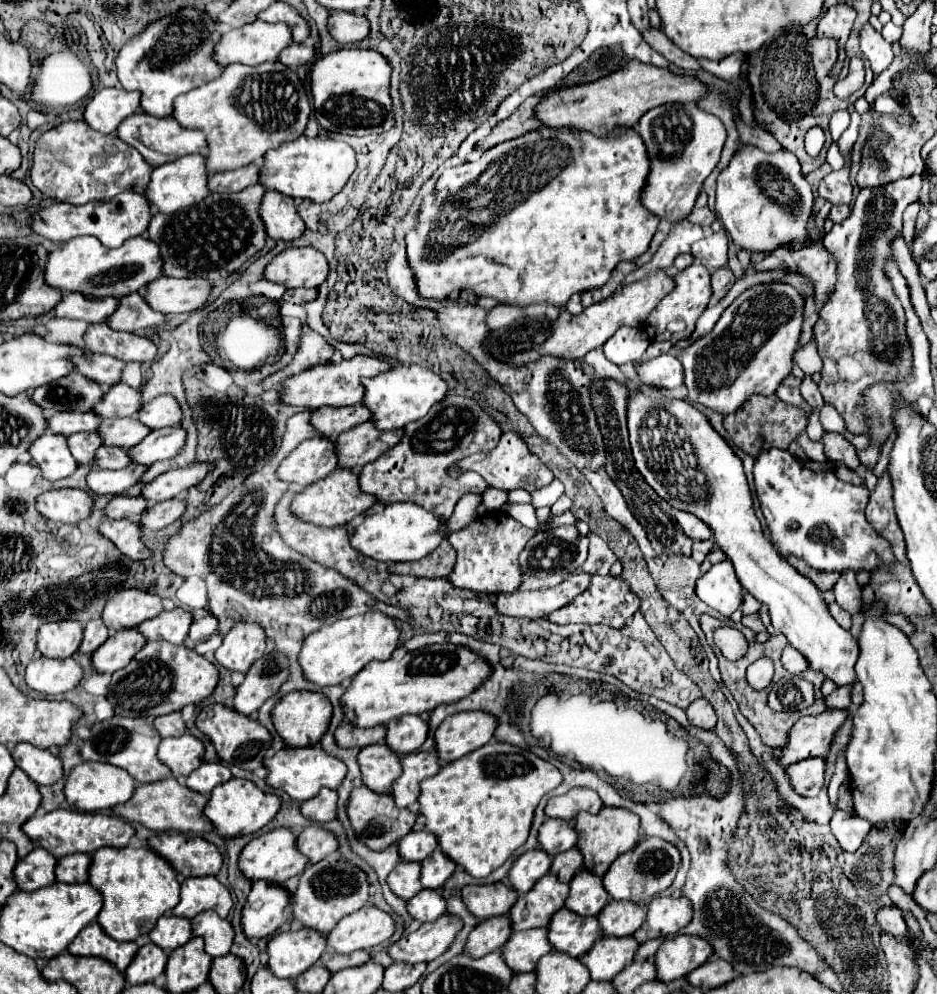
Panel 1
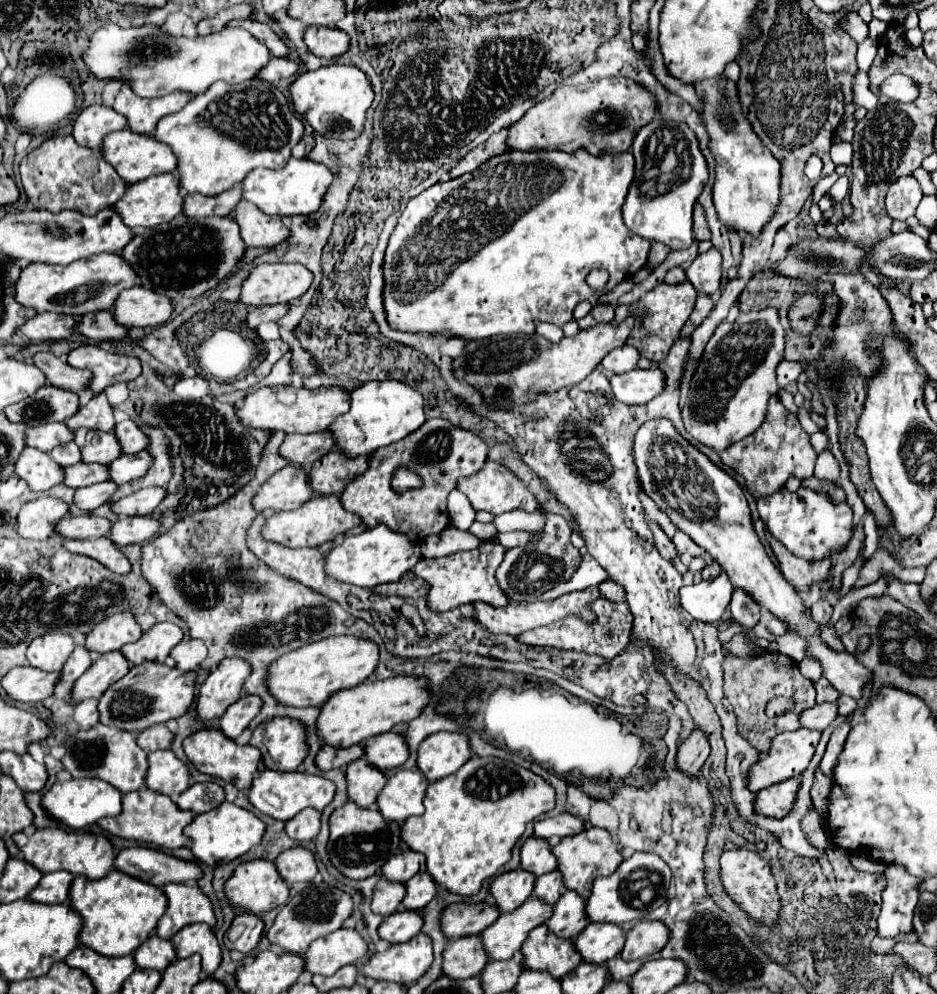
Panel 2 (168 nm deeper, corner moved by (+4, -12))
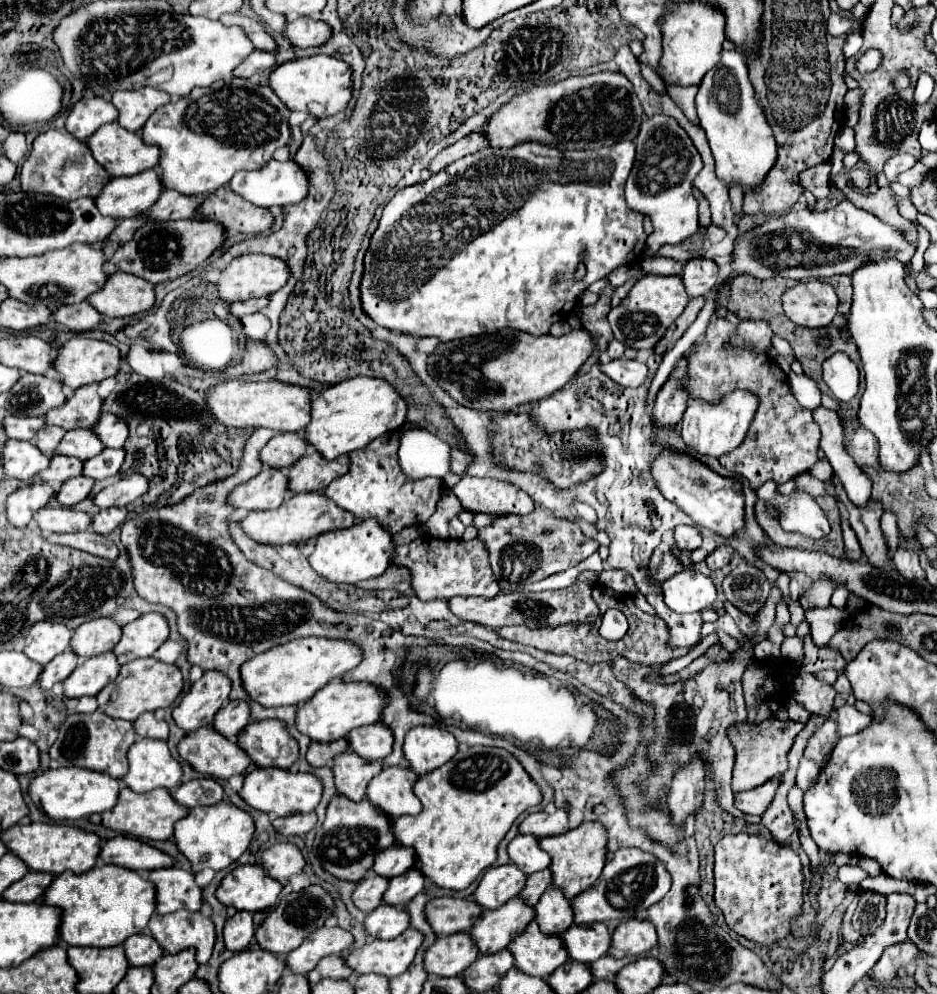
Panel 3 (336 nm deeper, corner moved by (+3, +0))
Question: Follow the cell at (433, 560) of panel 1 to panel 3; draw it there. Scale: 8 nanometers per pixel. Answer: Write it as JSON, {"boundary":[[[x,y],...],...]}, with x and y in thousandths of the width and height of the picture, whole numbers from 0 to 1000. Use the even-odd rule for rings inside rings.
{"boundary":[[[416,568],[416,570],[410,574],[408,580],[388,585],[388,587],[384,587],[382,591],[388,591],[388,593],[423,593],[423,595],[427,595],[427,597],[438,597],[438,593],[440,593],[438,582],[440,582],[440,576],[438,576],[435,570]]]}

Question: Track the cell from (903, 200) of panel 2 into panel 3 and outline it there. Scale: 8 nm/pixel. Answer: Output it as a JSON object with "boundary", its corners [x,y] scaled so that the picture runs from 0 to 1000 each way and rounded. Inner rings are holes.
{"boundary":[[[961,154],[961,156],[950,158],[950,160],[946,162],[946,166],[943,166],[943,168],[946,168],[943,176],[946,176],[948,184],[950,184],[950,186],[958,184],[958,176],[961,176],[963,172],[969,172],[975,164],[978,164],[978,160],[975,160],[973,156],[967,156],[967,154]]]}

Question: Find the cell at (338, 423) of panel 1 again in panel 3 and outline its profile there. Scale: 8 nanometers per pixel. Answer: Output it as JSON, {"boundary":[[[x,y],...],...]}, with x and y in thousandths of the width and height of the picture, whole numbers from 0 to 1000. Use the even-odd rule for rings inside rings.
{"boundary":[[[297,436],[277,454],[277,462],[288,470],[312,470],[331,448],[318,436]]]}

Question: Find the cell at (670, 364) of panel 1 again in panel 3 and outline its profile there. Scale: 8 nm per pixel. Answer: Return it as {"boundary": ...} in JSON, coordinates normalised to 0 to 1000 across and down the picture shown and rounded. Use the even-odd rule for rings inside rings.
{"boundary":[[[657,361],[640,367],[640,371],[664,389],[683,389],[692,381],[692,367],[681,361]]]}

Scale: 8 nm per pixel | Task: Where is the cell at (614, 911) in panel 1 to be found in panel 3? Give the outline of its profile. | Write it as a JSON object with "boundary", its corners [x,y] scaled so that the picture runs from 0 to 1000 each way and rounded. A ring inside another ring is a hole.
{"boundary":[[[613,929],[602,939],[602,951],[606,955],[608,965],[615,965],[619,969],[632,969],[649,959],[653,941],[647,933],[647,929]]]}

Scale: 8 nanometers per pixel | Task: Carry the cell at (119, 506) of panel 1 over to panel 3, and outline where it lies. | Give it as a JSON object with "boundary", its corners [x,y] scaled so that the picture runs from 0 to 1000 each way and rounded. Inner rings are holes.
{"boundary":[[[47,510],[36,518],[36,524],[45,534],[58,536],[81,536],[92,534],[96,530],[98,518],[75,512],[75,510]]]}

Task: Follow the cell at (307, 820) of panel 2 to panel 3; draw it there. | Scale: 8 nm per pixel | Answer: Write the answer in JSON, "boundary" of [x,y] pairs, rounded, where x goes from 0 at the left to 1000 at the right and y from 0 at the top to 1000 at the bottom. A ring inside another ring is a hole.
{"boundary":[[[337,816],[331,818],[318,818],[318,820],[307,820],[305,824],[292,824],[290,830],[295,832],[297,838],[301,840],[327,840],[329,836],[335,834],[337,830]]]}

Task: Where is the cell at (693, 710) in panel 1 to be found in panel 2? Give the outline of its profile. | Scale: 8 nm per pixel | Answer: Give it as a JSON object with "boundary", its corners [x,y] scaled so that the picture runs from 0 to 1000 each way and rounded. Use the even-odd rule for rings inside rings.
{"boundary":[[[737,735],[737,739],[725,749],[723,774],[733,782],[746,782],[746,776],[757,762],[757,745],[748,735]]]}

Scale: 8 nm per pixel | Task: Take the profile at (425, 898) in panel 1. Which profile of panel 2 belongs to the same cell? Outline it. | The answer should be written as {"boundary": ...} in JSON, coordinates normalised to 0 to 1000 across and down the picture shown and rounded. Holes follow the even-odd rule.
{"boundary":[[[426,914],[411,923],[404,931],[404,943],[415,949],[432,949],[449,937],[449,921],[443,916]]]}

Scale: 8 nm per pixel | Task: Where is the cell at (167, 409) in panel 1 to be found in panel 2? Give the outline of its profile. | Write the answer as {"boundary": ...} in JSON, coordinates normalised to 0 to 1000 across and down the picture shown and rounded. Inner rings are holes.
{"boundary":[[[140,422],[123,428],[123,440],[129,448],[129,456],[133,456],[133,458],[148,456],[150,452],[157,450],[157,438]]]}

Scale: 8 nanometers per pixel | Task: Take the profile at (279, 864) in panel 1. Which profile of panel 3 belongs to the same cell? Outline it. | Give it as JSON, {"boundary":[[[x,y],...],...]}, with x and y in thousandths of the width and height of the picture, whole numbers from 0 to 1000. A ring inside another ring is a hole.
{"boundary":[[[256,870],[237,884],[231,902],[241,912],[273,919],[288,914],[295,908],[299,896],[301,888],[288,884],[280,876],[280,870]]]}

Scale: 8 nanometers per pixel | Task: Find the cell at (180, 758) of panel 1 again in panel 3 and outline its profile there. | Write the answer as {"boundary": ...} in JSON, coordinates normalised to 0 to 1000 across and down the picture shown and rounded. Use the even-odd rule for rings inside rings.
{"boundary":[[[145,743],[137,758],[139,776],[130,786],[147,796],[162,796],[166,792],[186,794],[194,782],[194,770],[184,762],[177,745]]]}

